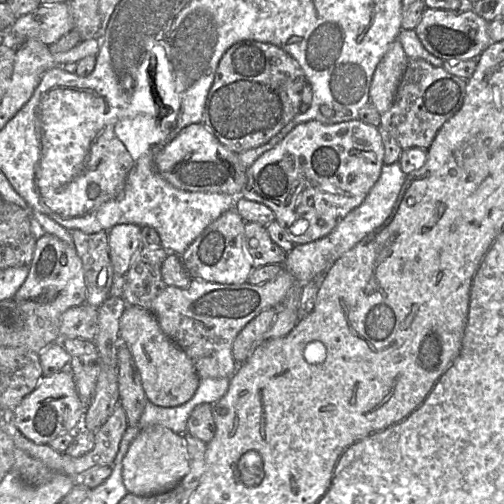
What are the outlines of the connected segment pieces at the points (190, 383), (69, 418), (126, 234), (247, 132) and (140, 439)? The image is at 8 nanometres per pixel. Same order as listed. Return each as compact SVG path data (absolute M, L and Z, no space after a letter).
M127 305L119 322L119 334L132 352L148 400L161 407L177 407L196 393L200 378L187 354L161 329L148 309Z
M70 370L43 376L37 387L17 405L14 422L18 430L36 444L49 444L65 432L74 432L82 424L87 404L79 396Z
M118 224L108 232L109 253L114 273L125 276L142 246L142 228L135 224Z
M255 40L240 41L222 56L203 113L204 126L228 150L237 154L257 148L278 134L300 113L302 90L307 84L299 63L282 48Z
M152 425L139 432L123 459L123 483L130 494L154 495L172 490L189 471L184 435L162 425Z

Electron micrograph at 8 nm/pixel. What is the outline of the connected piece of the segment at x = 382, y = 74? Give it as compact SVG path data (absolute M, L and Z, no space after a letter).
M395 40L377 65L369 89L370 102L380 114L392 106L408 63L400 41Z

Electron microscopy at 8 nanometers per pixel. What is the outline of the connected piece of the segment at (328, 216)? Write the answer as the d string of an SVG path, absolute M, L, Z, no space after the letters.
M359 119L335 123L324 124L319 121L308 121L295 126L275 147L266 151L259 156L255 162L246 170L246 184L243 187L241 197L262 203L269 207L274 215L275 220L280 224L285 231L288 239L294 244L306 244L319 240L329 235L338 223L353 209L357 208L366 198L371 188L380 177L382 166L384 165L384 146L378 128L364 123Z

